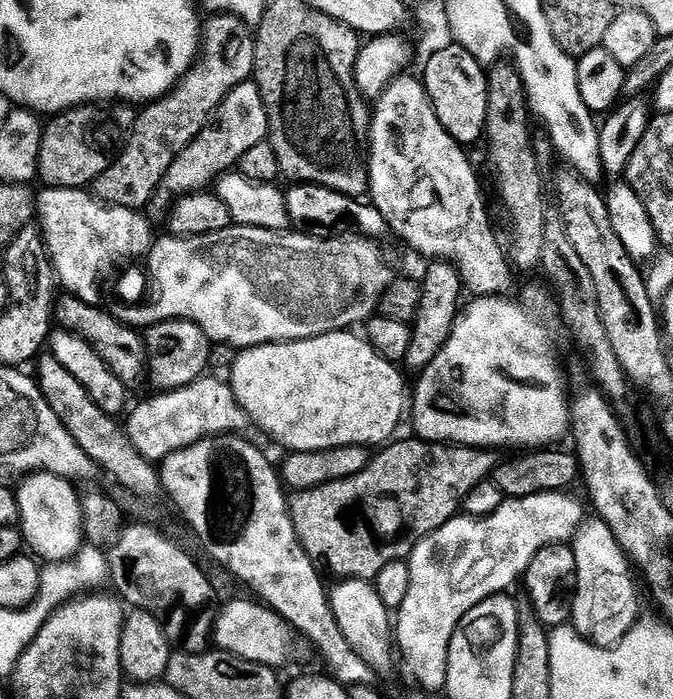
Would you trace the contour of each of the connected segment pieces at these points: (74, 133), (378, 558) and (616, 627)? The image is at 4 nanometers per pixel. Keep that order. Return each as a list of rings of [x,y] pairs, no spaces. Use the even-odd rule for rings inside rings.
[[[73,110],[57,115],[51,124],[43,131],[40,146],[39,179],[44,179],[44,184],[49,188],[80,188],[87,189],[104,171],[112,165],[118,155],[117,145],[96,145],[96,120],[88,110]]]
[[[419,438],[399,440],[381,447],[362,474],[296,492],[291,497],[292,521],[298,538],[306,554],[310,554],[312,561],[325,573],[333,572],[340,580],[375,581],[382,566],[390,566],[390,562],[411,556],[412,547],[419,540],[457,515],[467,496],[480,483],[487,481],[498,467],[497,453],[492,450],[432,443]]]
[[[599,518],[585,519],[571,545],[576,574],[574,591],[570,596],[570,623],[582,639],[589,640],[594,646],[614,648],[623,642],[626,634],[630,634],[630,630],[642,618],[640,588],[636,585],[637,573],[633,561],[618,542],[614,530],[610,530],[605,520]]]

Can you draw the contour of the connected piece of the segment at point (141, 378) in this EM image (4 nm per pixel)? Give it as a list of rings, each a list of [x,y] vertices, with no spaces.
[[[64,294],[54,305],[54,320],[61,329],[76,333],[91,343],[113,374],[121,379],[121,382],[127,386],[145,383],[148,362],[145,337],[129,324],[123,324],[122,321],[116,319],[111,311],[103,312],[102,309],[103,307],[88,304],[76,296]]]

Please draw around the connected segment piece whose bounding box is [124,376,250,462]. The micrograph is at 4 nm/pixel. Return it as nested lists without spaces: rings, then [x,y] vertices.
[[[203,376],[186,387],[156,394],[138,405],[126,421],[129,440],[151,462],[162,462],[178,449],[188,448],[208,436],[240,434],[250,426],[248,412],[238,402],[231,385],[218,378]]]

